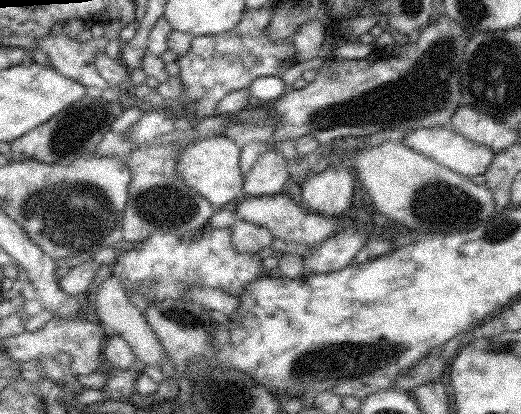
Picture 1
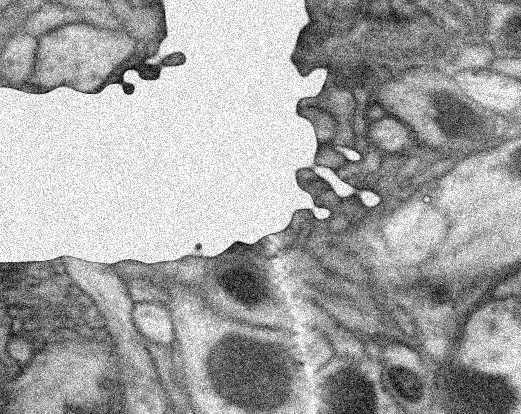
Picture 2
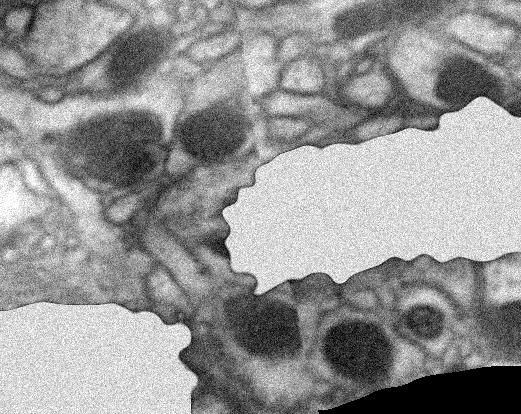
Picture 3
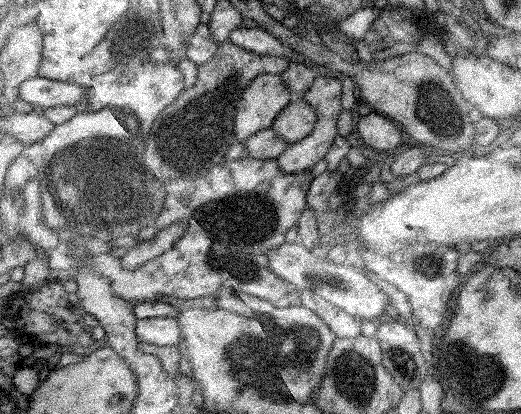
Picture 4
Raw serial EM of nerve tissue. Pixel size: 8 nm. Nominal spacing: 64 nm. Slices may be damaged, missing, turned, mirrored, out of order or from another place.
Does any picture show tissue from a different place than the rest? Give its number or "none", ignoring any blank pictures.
none

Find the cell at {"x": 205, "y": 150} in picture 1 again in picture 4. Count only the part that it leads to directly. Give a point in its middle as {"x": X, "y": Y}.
{"x": 265, "y": 101}

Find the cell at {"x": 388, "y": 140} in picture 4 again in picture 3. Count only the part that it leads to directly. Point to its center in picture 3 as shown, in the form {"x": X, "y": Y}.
{"x": 373, "y": 89}

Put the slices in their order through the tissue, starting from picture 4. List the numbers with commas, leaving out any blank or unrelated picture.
4, 2, 3, 1

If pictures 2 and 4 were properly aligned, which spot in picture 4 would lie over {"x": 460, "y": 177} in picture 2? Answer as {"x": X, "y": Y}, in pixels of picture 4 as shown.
{"x": 449, "y": 179}

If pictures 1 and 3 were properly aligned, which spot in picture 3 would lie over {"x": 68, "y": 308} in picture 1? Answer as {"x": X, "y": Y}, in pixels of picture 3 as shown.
{"x": 112, "y": 238}

